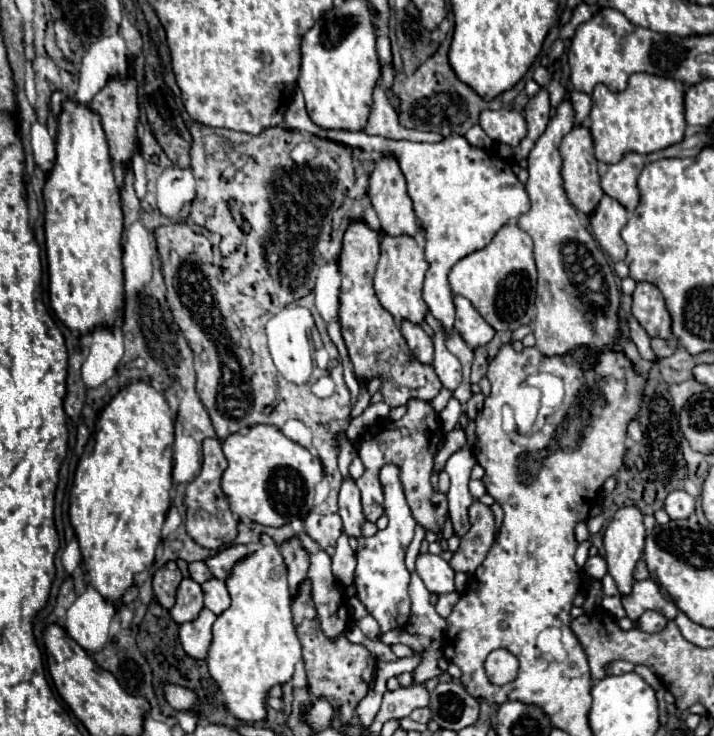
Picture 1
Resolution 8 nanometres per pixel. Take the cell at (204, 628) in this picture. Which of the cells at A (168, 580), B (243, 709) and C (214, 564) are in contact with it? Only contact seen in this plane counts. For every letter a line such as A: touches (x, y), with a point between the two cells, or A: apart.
A: apart
B: touches (212, 637)
C: apart

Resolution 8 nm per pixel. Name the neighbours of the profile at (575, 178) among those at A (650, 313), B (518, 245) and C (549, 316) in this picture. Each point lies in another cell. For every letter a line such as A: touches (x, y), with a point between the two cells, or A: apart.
A: apart
B: apart
C: touches (561, 175)

